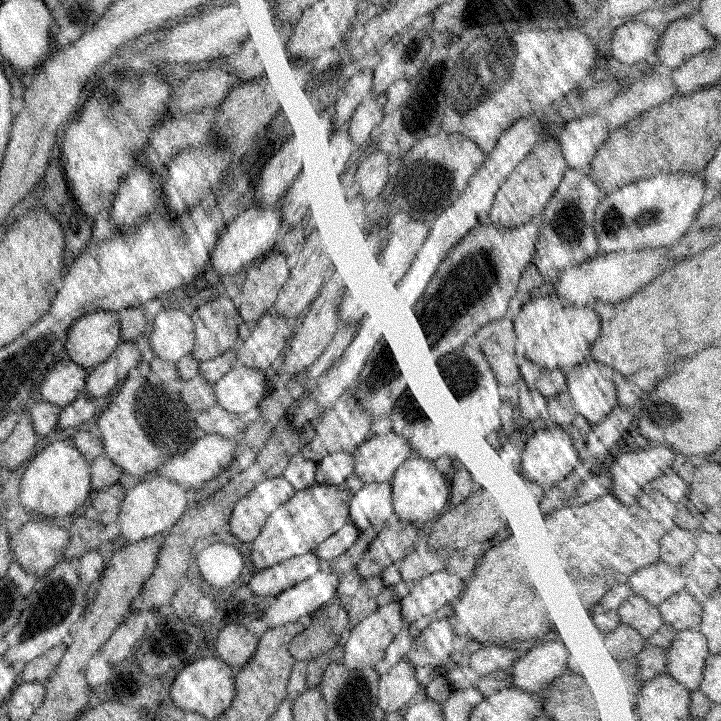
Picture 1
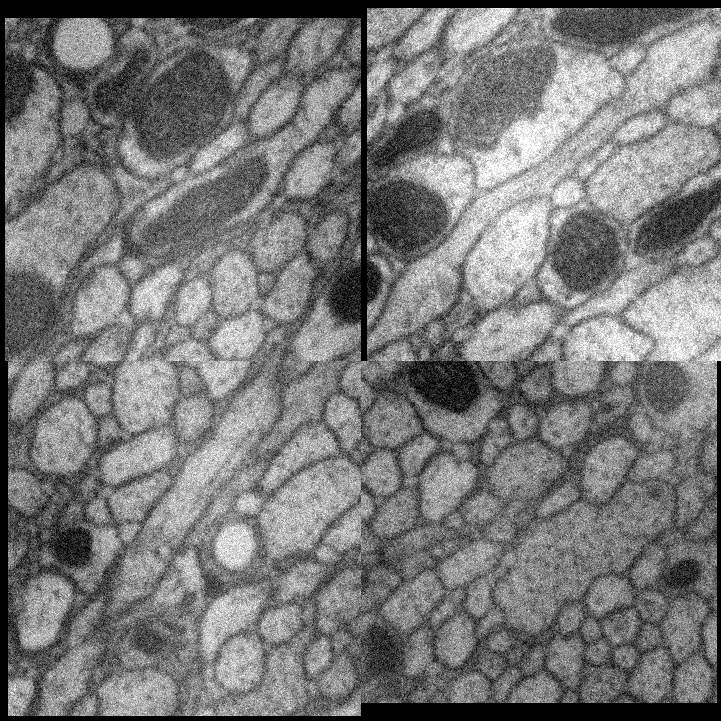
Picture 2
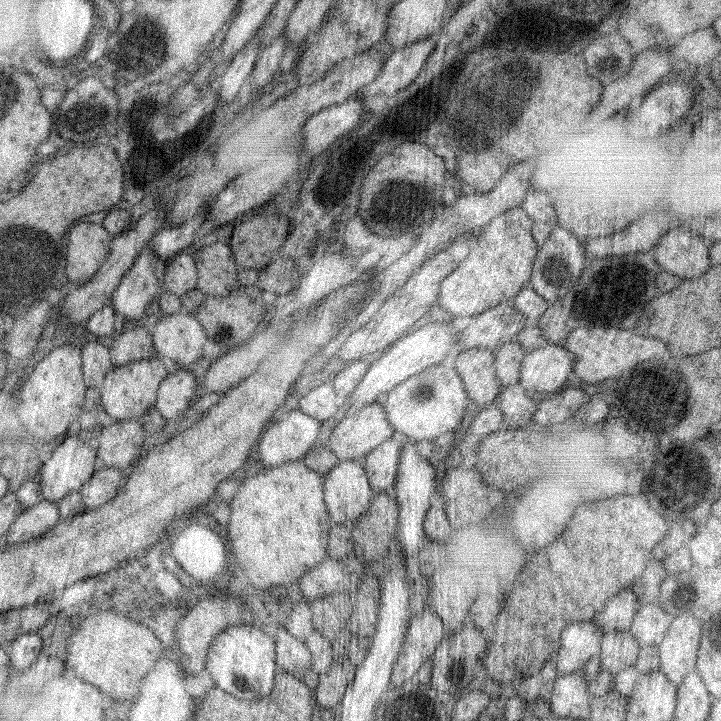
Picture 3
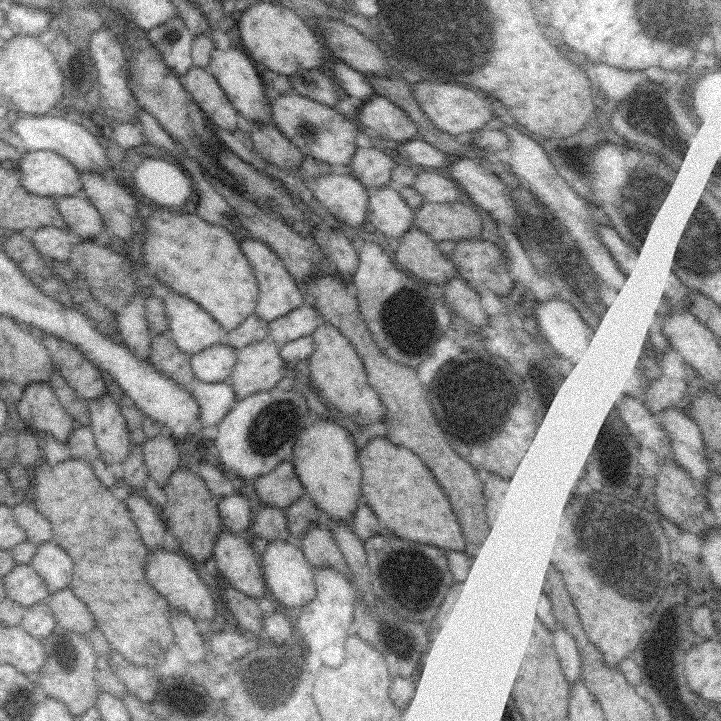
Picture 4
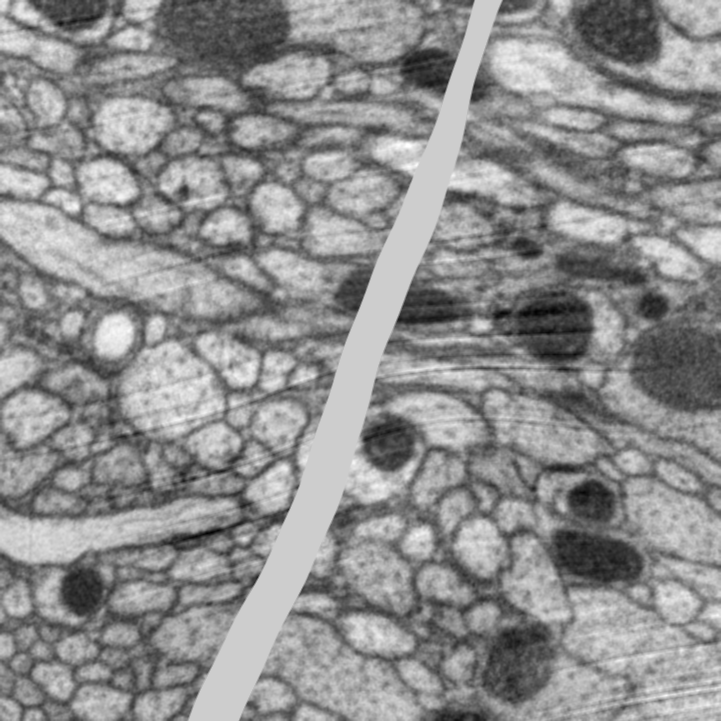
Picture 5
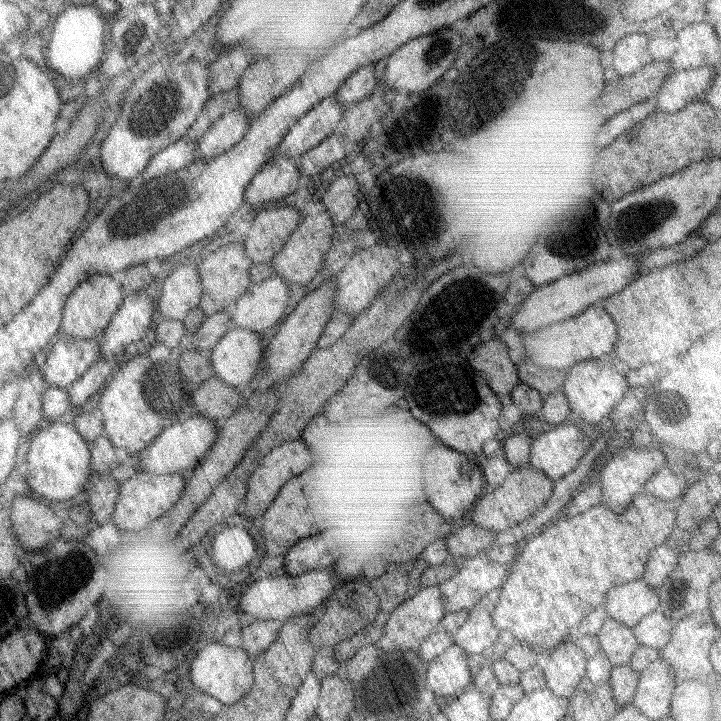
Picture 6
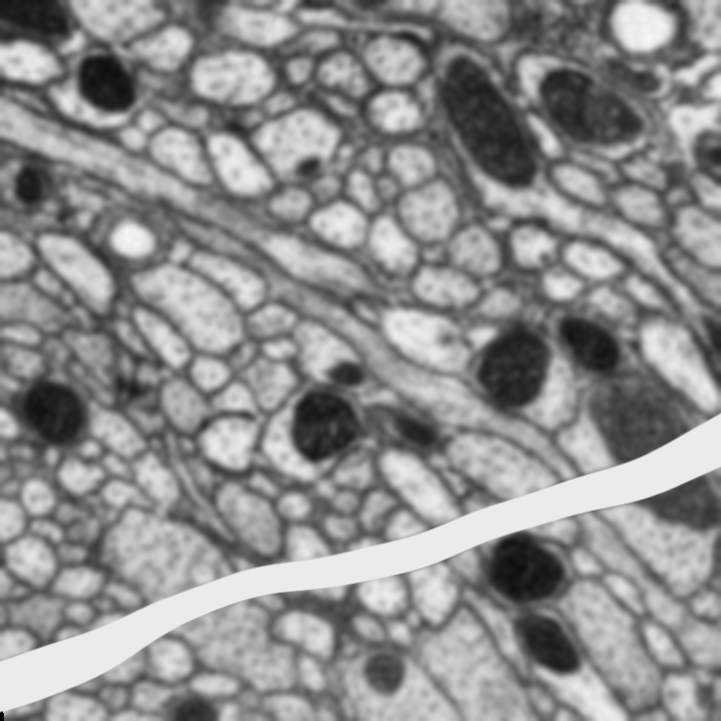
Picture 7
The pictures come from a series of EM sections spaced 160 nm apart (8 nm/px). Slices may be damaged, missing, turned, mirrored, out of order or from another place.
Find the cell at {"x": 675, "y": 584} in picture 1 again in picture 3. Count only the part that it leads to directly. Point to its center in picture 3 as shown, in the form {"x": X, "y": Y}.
{"x": 579, "y": 642}

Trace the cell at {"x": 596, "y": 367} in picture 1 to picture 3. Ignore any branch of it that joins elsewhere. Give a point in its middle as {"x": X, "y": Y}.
{"x": 544, "y": 370}

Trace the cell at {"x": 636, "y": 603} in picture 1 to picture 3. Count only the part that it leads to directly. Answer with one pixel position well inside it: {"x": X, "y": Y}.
{"x": 618, "y": 651}

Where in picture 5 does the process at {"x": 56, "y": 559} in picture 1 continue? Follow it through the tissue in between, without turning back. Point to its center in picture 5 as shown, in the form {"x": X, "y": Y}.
{"x": 45, "y": 100}

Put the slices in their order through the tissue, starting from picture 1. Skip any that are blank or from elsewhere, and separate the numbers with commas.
1, 6, 7, 2, 4, 5, 3

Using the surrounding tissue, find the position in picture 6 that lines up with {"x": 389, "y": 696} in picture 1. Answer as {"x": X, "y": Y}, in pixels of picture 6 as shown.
{"x": 431, "y": 687}

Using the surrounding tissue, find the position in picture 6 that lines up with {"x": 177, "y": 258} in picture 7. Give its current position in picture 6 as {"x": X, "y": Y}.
{"x": 252, "y": 514}

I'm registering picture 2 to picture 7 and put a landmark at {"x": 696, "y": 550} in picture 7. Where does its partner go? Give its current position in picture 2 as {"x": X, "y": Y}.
{"x": 572, "y": 68}

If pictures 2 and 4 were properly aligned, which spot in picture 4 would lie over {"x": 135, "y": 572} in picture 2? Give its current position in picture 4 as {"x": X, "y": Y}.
{"x": 141, "y": 89}

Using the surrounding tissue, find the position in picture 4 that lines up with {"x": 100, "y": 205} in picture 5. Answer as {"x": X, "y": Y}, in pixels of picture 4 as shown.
{"x": 210, "y": 72}

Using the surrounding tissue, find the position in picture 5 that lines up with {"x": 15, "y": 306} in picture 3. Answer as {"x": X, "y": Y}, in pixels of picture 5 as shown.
{"x": 186, "y": 43}

